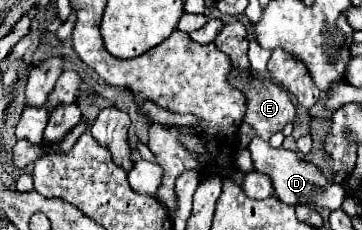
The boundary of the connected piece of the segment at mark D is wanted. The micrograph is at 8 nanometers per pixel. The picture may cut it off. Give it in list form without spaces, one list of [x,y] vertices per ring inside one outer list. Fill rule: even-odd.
[[[253,138],[249,143],[248,149],[251,153],[253,168],[257,172],[263,172],[267,176],[271,176],[273,188],[275,188],[275,198],[279,198],[285,204],[307,204],[307,206],[321,206],[327,210],[337,210],[341,208],[343,200],[345,200],[345,192],[339,184],[333,184],[329,178],[325,178],[319,168],[315,168],[313,164],[307,164],[303,160],[299,160],[297,152],[285,150],[285,148],[273,148],[269,142],[261,140],[261,138]]]

